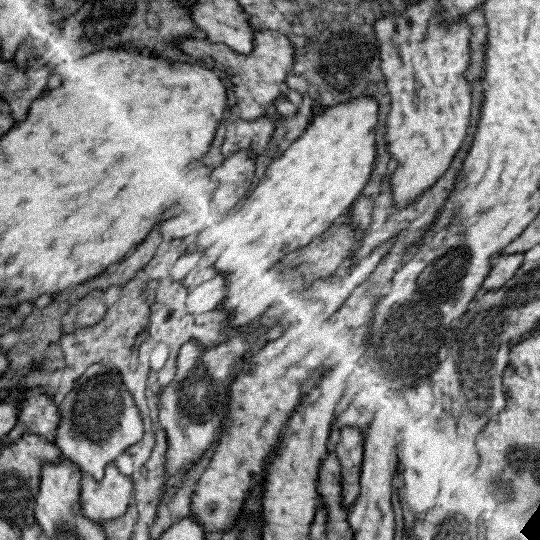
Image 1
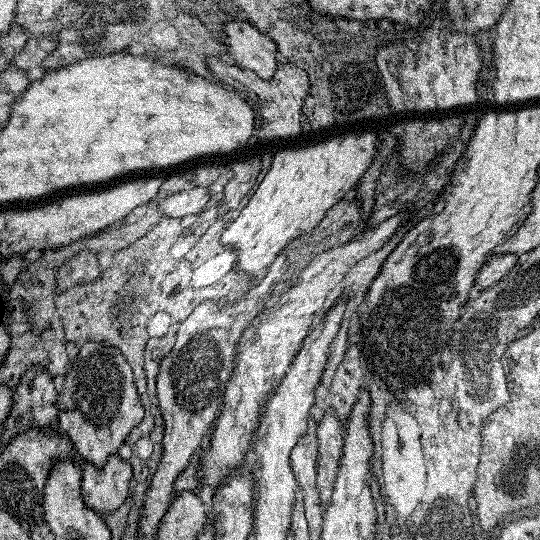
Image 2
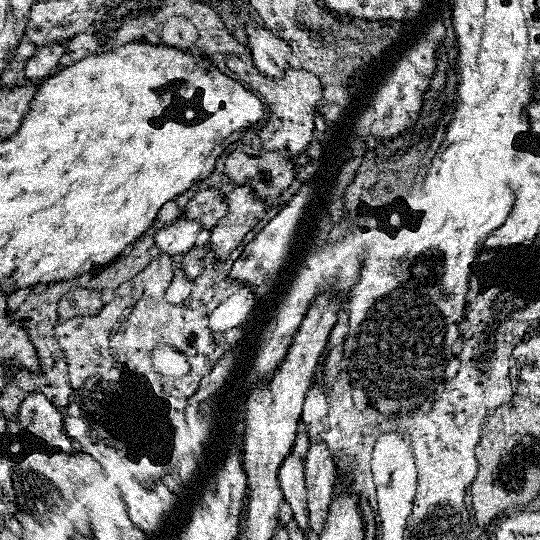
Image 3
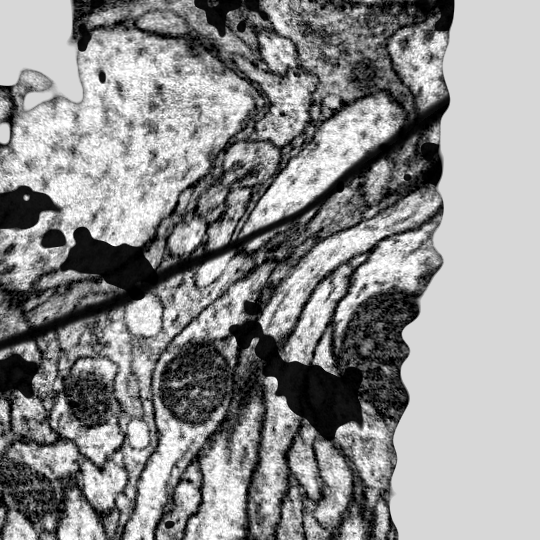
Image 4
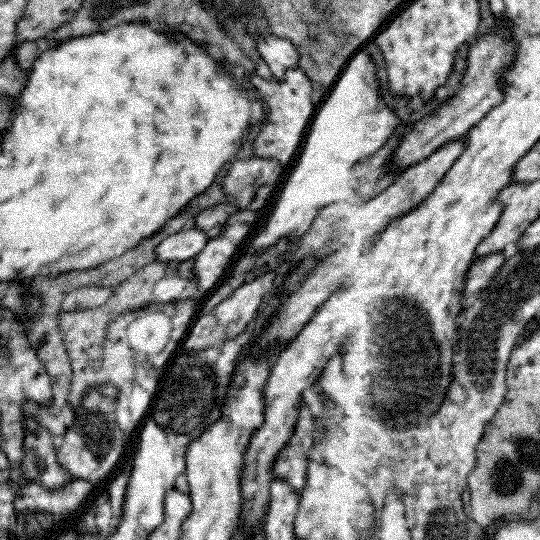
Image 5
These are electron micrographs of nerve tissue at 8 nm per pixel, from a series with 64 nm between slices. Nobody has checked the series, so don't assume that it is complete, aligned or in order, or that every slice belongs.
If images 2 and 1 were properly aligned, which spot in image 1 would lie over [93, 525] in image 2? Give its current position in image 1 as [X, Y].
[88, 538]

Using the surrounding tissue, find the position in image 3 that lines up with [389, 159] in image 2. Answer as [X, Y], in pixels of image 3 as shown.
[353, 170]

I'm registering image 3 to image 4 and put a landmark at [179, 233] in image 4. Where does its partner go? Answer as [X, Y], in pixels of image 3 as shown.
[165, 235]

